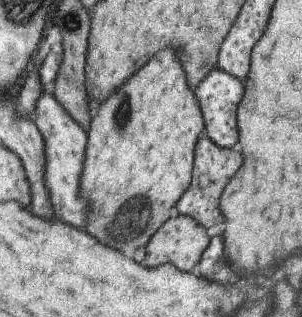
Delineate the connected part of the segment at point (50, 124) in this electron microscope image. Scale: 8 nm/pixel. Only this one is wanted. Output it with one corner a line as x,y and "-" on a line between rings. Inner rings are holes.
43,87
40,90
38,100
34,102
34,112
32,120
36,125
42,142
44,142
44,186
48,192
48,202
54,212
54,216
70,224
78,230
84,228
86,224
86,214
88,214
88,200
82,200
78,196
80,190
80,176
82,176
82,160
84,160
84,146
86,146
86,134
80,130
80,126
64,112
64,108
57,104
51,89

